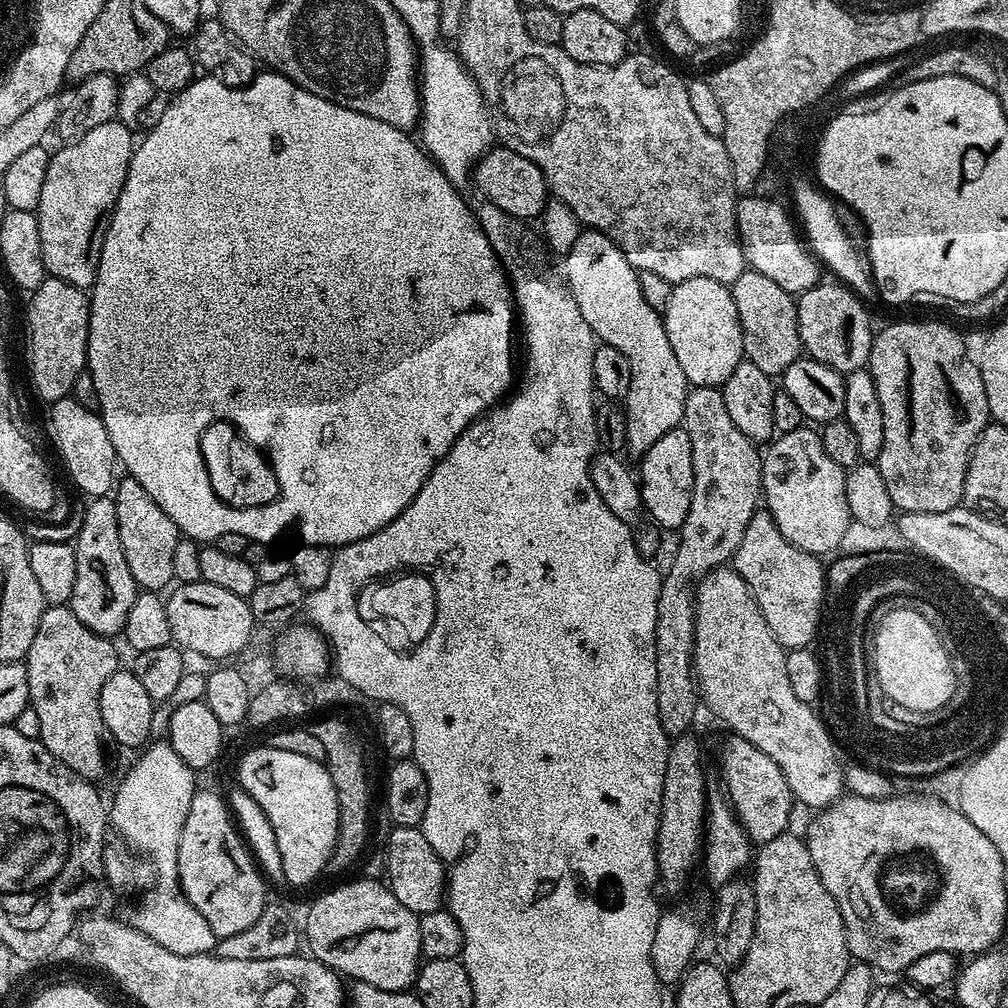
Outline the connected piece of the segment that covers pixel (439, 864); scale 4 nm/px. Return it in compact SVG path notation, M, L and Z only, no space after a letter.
M396 826L387 833L386 839L388 839L388 845L384 848L382 868L385 873L388 871L386 886L392 891L394 898L398 898L398 902L402 902L402 906L406 906L406 910L415 912L419 917L425 916L428 912L441 911L446 900L446 869L443 860L438 858L438 854L430 846L430 842L426 842L423 831L419 827Z

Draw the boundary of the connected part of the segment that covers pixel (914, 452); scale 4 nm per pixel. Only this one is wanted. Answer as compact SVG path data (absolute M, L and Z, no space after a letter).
M900 320L897 324L888 324L884 329L875 333L872 342L872 353L868 359L867 369L874 378L874 390L878 390L878 402L882 402L882 454L874 462L879 468L886 490L892 499L893 509L905 512L921 512L922 514L938 514L951 508L961 507L964 498L964 483L966 470L970 462L972 447L976 444L985 428L990 423L987 406L986 389L983 386L979 364L970 362L963 346L963 335L955 332L948 324L939 324L936 320Z

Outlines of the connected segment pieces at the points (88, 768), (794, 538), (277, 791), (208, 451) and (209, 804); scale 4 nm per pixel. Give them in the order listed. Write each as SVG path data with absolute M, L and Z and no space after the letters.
M68 606L45 607L42 618L38 622L38 630L34 634L34 642L30 642L30 650L26 657L28 681L30 682L30 706L38 714L38 722L42 722L39 740L46 750L58 758L74 774L78 774L89 782L99 781L99 776L108 768L108 744L110 737L106 730L106 722L102 722L100 709L100 691L110 678L121 667L116 657L116 648L107 636L99 636L90 630L72 613Z
M812 426L781 432L767 448L762 456L760 483L762 500L772 521L790 543L804 552L835 553L842 534L850 531L845 469L827 456L819 431Z
M261 746L250 749L241 758L238 784L258 802L273 827L287 883L308 884L318 879L320 871L323 873L328 867L338 834L338 798L334 794L334 782L327 767L321 761L302 758L302 754L290 754L290 750Z
M216 420L204 431L200 439L200 453L210 482L216 486L222 503L232 508L257 508L280 497L278 478L267 456L227 420Z
M197 790L194 794L190 814L186 814L186 826L182 826L182 838L178 838L176 869L184 896L210 922L210 930L218 938L254 926L266 907L265 877L234 823L229 801L216 792Z

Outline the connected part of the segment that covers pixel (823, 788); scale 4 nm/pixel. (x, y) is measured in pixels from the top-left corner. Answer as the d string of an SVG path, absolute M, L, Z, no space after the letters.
M721 566L713 572L701 578L694 588L696 594L696 641L692 647L692 671L696 682L696 690L699 699L728 727L735 735L742 737L746 742L750 742L758 750L762 750L762 754L774 758L774 762L778 762L778 766L786 774L786 782L790 786L793 797L802 802L806 802L806 806L810 806L813 810L823 810L829 804L833 804L835 800L839 800L845 791L844 786L844 770L845 765L840 764L840 760L836 757L837 745L834 743L834 737L829 731L827 723L818 715L816 717L816 708L806 702L798 702L798 697L794 695L794 689L790 687L790 678L786 674L786 650L774 638L774 634L770 630L770 626L766 626L766 618L762 618L762 610L758 606L758 602L753 598L750 586L746 586L746 582L731 567Z

